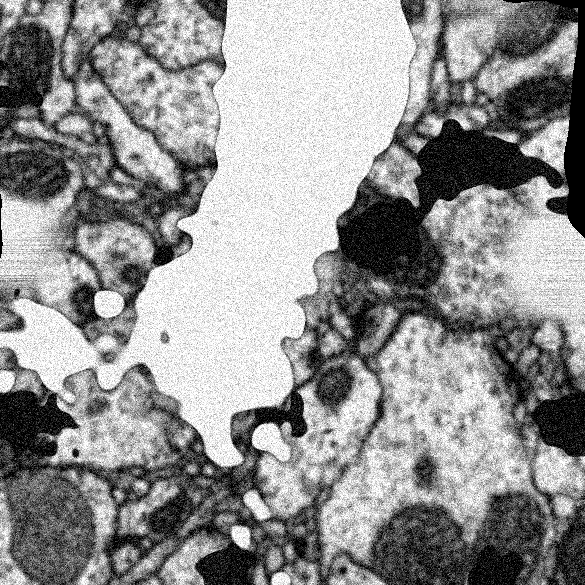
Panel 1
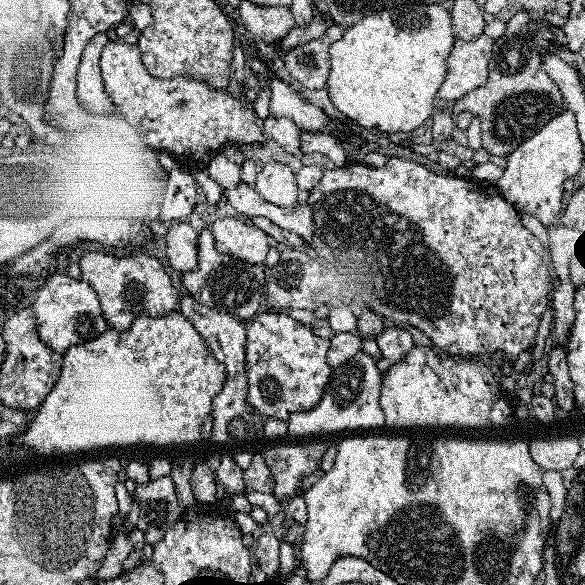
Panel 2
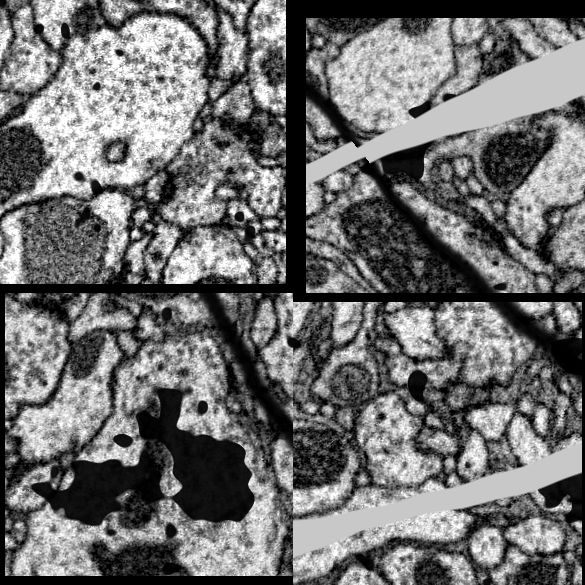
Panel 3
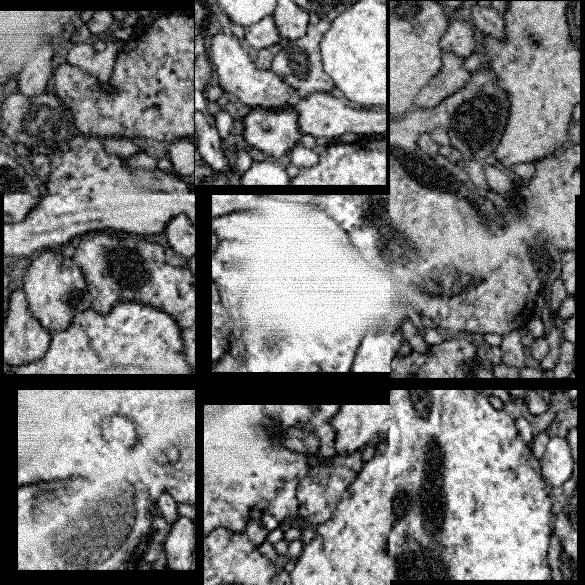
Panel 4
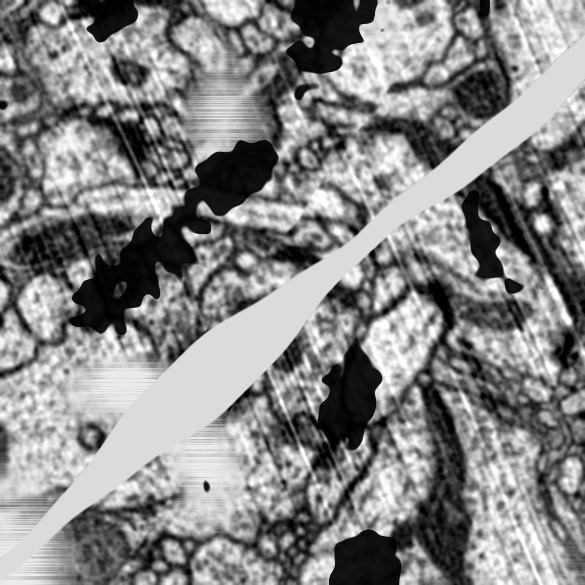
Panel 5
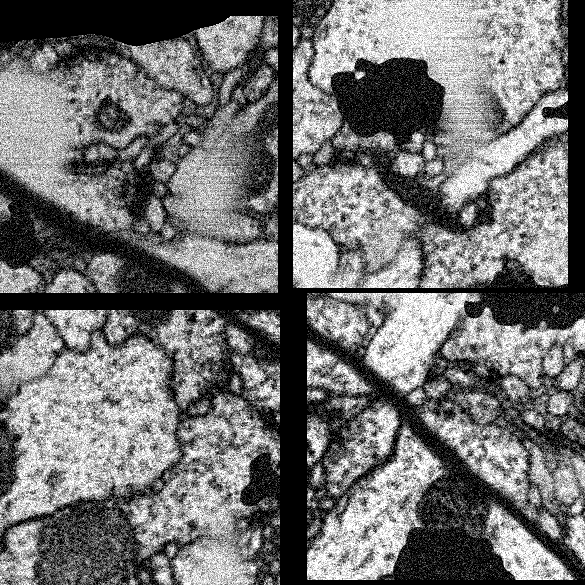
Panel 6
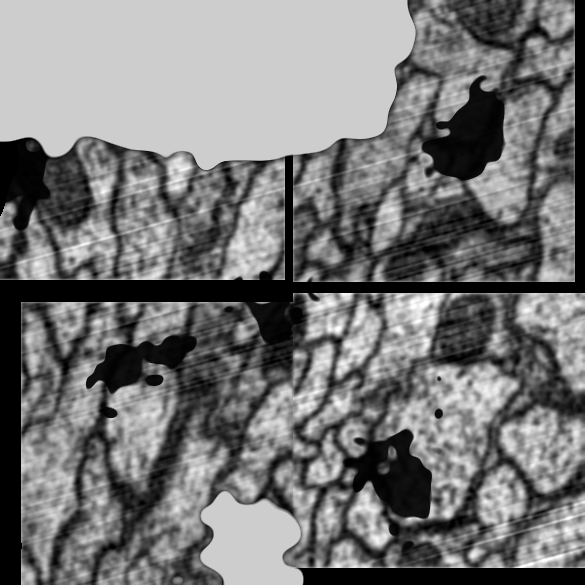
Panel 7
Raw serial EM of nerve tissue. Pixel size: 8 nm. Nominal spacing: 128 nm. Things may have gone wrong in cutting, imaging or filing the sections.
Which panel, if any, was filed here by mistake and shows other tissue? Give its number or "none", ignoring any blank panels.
7

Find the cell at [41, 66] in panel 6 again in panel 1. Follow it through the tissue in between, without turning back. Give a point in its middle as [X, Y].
[204, 117]

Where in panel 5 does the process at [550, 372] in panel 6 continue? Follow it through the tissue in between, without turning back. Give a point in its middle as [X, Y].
[569, 375]

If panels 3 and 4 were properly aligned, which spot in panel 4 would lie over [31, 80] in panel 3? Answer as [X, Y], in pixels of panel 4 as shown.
[23, 357]

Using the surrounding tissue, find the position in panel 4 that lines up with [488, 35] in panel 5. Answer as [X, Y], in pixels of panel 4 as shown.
[476, 64]

